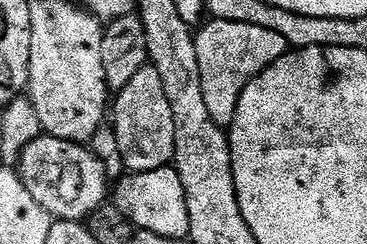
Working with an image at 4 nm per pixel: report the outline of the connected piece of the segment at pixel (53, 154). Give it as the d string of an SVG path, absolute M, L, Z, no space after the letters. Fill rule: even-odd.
M47 135L37 137L22 151L18 172L38 207L58 221L87 222L110 197L110 180L103 163L87 144L79 141Z

